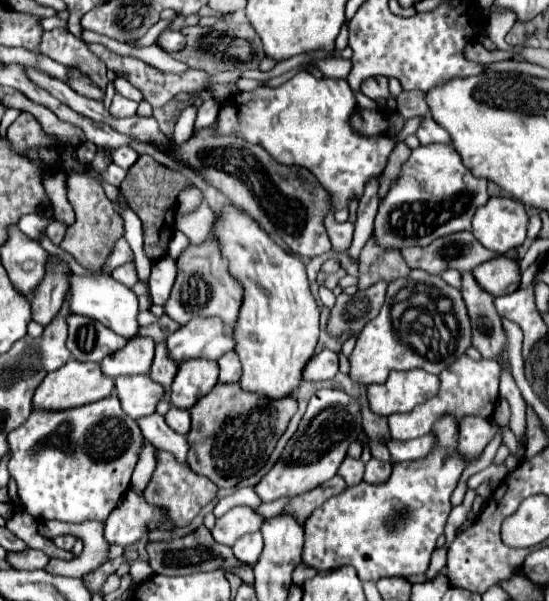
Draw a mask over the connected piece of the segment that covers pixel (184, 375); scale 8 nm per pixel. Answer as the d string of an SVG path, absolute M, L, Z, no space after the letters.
M213 360L183 362L171 386L171 404L181 410L191 410L217 384L217 376L219 366Z

